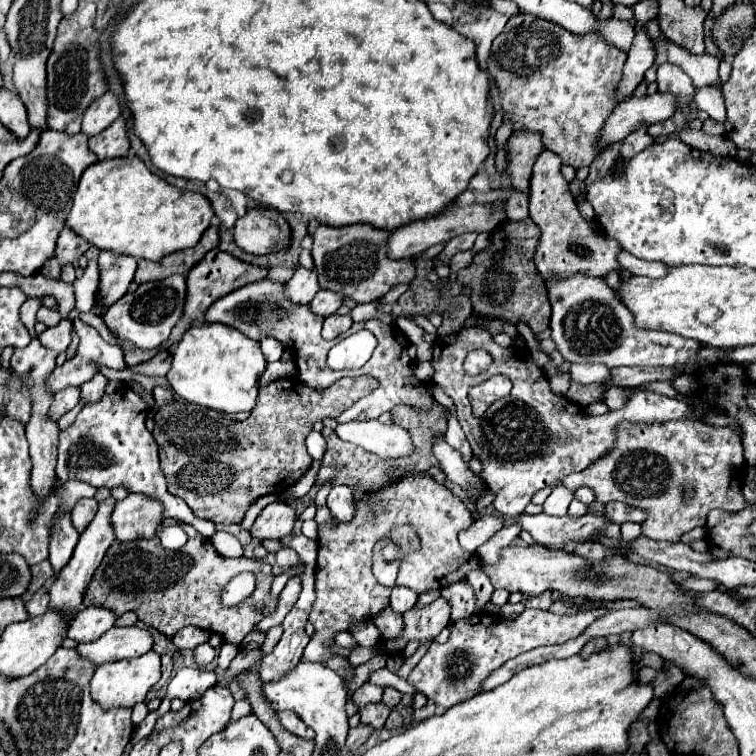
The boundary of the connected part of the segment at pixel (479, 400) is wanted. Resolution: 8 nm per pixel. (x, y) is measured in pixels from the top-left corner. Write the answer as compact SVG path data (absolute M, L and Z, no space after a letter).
M493 375L491 379L471 387L469 401L475 417L481 417L491 403L495 403L501 397L507 397L511 391L511 381L505 375Z

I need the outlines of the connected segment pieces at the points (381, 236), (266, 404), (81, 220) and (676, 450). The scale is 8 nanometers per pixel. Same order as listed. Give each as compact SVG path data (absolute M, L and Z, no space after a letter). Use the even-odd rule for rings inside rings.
M319 221L309 223L309 235L313 237L313 261L319 275L319 287L341 293L355 303L371 303L381 299L391 287L399 283L411 283L415 277L413 259L391 259L387 255L387 239L391 231L375 229L367 223L355 223L347 227L327 227Z
M369 375L363 377L345 377L339 379L335 385L331 385L327 391L311 391L309 387L303 387L301 381L295 383L293 377L289 379L277 379L267 387L261 387L263 393L259 393L257 405L253 407L251 415L245 421L231 421L217 413L215 409L199 407L193 403L169 403L159 407L155 413L155 429L153 437L159 445L159 459L161 459L161 471L167 479L167 491L175 497L181 497L195 515L203 519L211 519L213 523L241 523L245 511L249 505L269 493L285 493L289 487L293 487L305 471L311 467L311 457L305 447L305 437L311 433L313 423L325 419L325 417L337 417L341 411L351 407L359 397L371 393L377 387L377 381Z
M131 155L95 163L83 171L65 227L99 251L159 261L169 253L195 247L213 215L211 203L203 195L169 185Z
M671 419L663 423L619 423L615 429L615 445L611 451L607 451L603 457L599 457L595 463L591 463L585 471L571 473L567 479L563 479L563 487L569 491L575 491L577 487L591 487L595 491L595 497L599 503L609 501L623 501L627 505L639 507L647 511L647 521L643 521L643 535L655 541L681 541L681 535L703 527L707 513L711 509L723 509L727 513L739 513L745 509L746 502L741 495L741 487L745 483L747 465L743 459L743 445L741 437L727 427L709 427L701 421L689 421L689 419ZM695 483L695 495L691 501L683 499L683 485Z

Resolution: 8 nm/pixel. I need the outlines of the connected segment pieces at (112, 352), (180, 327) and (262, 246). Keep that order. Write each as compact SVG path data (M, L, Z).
M73 321L77 335L81 337L77 355L69 361L65 361L61 367L55 367L53 373L47 379L47 387L51 393L63 391L67 387L81 387L85 381L89 381L99 365L107 365L111 369L123 369L123 351L115 345L109 345L101 339L101 335L85 325L83 321Z
M213 249L205 259L201 259L189 273L187 273L187 297L185 297L185 309L183 309L183 315L179 319L179 323L173 327L169 339L161 345L163 349L165 347L171 347L175 343L179 343L181 335L195 323L195 321L203 321L205 317L205 311L211 307L211 303L215 303L217 299L221 299L223 295L247 285L247 283L255 283L255 281L261 281L265 279L267 271L265 269L259 269L255 265L249 265L249 263L243 263L239 259L235 259L233 255L229 253L223 253L219 249Z
M249 209L235 223L235 243L251 255L267 255L291 245L291 227L275 209Z

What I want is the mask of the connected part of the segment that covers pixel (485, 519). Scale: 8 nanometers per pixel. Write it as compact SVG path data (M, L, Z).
M483 515L467 531L463 531L463 535L459 535L459 543L463 545L465 551L475 551L489 537L493 537L503 525L505 521L501 521L499 515Z

